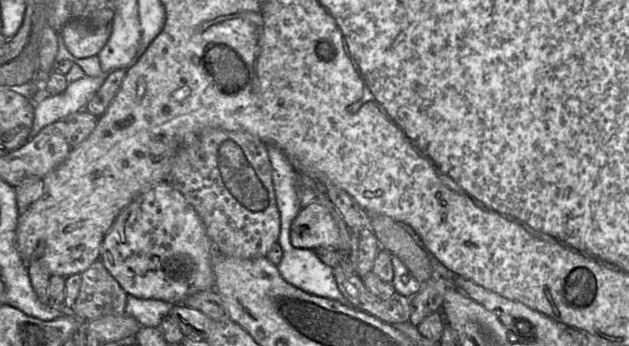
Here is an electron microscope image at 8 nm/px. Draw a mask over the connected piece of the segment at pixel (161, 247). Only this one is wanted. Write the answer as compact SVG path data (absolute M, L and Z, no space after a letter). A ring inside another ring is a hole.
M160 182L134 198L114 220L101 244L100 260L128 294L181 304L190 295L213 290L214 246L183 194Z

